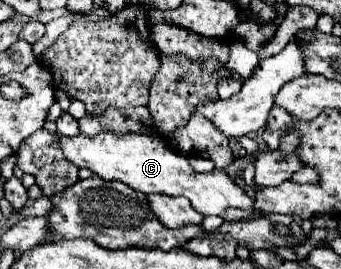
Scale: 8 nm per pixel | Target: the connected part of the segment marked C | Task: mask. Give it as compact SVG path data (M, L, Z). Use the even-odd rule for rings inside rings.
M100 133L96 139L88 139L86 135L78 137L60 137L60 147L68 161L72 161L78 167L86 167L92 173L108 179L108 181L122 181L134 191L140 191L144 195L168 195L168 197L186 197L192 207L200 215L218 215L226 223L244 221L252 215L264 215L254 209L254 197L248 197L226 171L212 171L208 175L196 173L188 159L182 155L176 155L160 137L148 137L148 135L112 135L112 133Z

